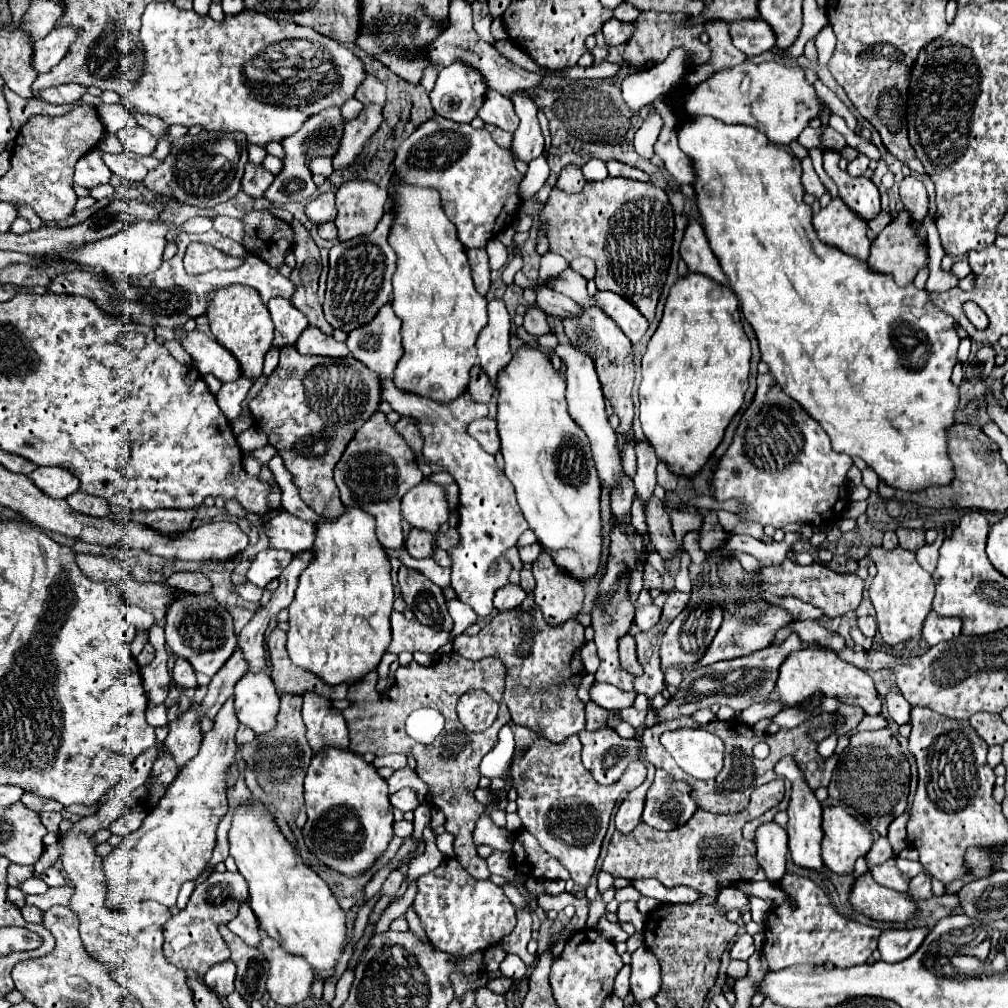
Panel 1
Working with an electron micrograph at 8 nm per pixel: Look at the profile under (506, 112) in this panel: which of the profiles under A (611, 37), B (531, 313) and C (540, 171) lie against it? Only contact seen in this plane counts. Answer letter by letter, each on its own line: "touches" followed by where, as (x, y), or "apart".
A: apart
B: apart
C: apart

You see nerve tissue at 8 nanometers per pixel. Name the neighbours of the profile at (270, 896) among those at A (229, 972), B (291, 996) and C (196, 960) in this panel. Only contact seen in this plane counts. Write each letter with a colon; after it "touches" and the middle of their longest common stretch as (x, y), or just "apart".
A: apart
B: touches (291, 953)
C: touches (246, 883)

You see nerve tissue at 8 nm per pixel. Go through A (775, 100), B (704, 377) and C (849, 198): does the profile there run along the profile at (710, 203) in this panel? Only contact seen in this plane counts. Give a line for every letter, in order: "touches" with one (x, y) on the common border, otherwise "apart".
A: touches (742, 125)
B: touches (721, 268)
C: apart

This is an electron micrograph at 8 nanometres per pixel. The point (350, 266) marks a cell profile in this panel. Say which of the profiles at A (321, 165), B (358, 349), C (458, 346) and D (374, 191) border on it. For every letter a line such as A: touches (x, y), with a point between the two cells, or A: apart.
A: apart
B: touches (371, 319)
C: touches (395, 254)
D: touches (364, 234)

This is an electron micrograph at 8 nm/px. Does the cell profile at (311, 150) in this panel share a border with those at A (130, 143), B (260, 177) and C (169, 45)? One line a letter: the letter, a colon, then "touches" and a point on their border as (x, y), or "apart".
A: apart
B: touches (268, 186)
C: touches (308, 118)

